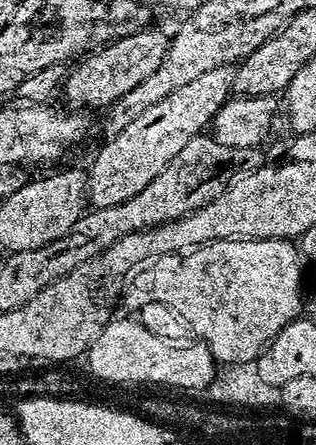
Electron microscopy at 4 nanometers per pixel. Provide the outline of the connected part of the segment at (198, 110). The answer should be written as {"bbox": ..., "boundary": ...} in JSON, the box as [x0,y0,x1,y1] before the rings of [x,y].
{"bbox":[87,64,235,207],"boundary":[[[215,64],[206,71],[202,71],[188,84],[176,88],[175,92],[160,100],[159,104],[152,104],[147,111],[130,121],[100,150],[95,158],[91,159],[87,169],[87,199],[93,207],[118,204],[120,200],[127,200],[134,192],[138,192],[148,184],[148,180],[162,169],[163,165],[169,161],[169,158],[173,157],[173,154],[177,153],[178,149],[191,145],[198,127],[203,124],[204,120],[208,119],[212,110],[220,104],[222,97],[227,96],[235,87],[233,85],[233,68],[222,65]]]}

